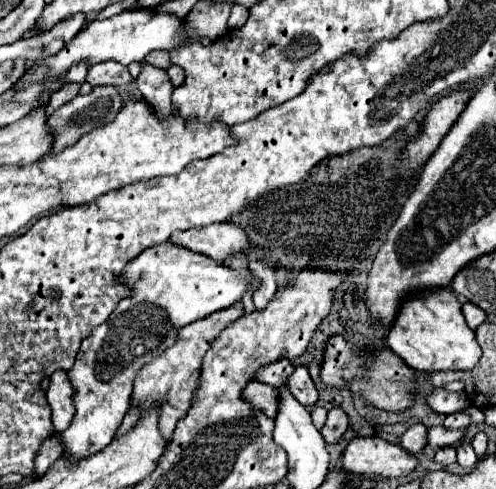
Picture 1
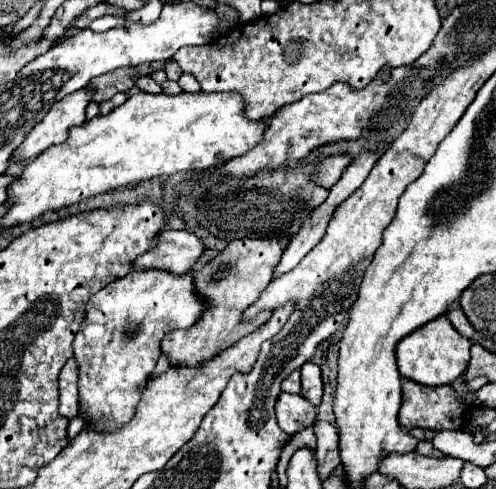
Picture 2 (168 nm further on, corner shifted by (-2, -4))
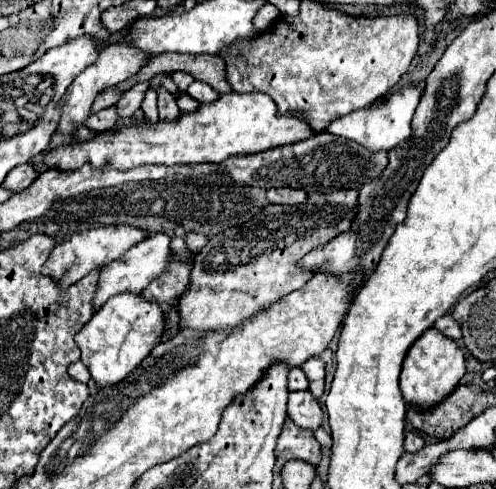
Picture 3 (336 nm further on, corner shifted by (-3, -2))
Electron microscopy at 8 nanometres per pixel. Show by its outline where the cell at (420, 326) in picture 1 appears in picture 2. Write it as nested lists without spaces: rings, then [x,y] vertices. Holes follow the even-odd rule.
[[[442,315],[428,325],[416,329],[408,337],[404,337],[396,347],[398,357],[398,371],[404,379],[416,381],[426,387],[440,387],[450,385],[458,379],[470,361],[470,341],[464,339],[454,327],[450,327],[448,319]]]

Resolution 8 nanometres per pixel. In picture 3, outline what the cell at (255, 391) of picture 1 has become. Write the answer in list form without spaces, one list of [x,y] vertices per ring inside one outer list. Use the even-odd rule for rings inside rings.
[[[293,391],[289,395],[287,413],[295,425],[311,431],[315,431],[323,421],[323,411],[319,407],[319,401],[309,391]]]

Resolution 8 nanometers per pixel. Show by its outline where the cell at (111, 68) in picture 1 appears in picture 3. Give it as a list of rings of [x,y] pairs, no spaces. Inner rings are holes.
[[[157,85],[155,91],[157,91],[157,97],[159,97],[159,119],[173,121],[179,115],[179,107],[177,107],[173,95],[163,85]]]

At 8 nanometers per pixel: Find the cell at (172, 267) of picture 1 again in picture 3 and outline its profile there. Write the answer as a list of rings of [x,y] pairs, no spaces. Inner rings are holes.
[[[143,293],[113,295],[77,333],[75,343],[81,349],[81,361],[89,369],[95,385],[105,389],[123,381],[161,341],[163,311],[157,301],[147,299]]]

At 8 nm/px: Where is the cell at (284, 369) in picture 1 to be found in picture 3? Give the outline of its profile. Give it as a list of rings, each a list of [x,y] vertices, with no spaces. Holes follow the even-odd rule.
[[[293,367],[289,373],[289,389],[291,391],[299,391],[299,389],[307,389],[307,377],[301,371],[301,367]]]

